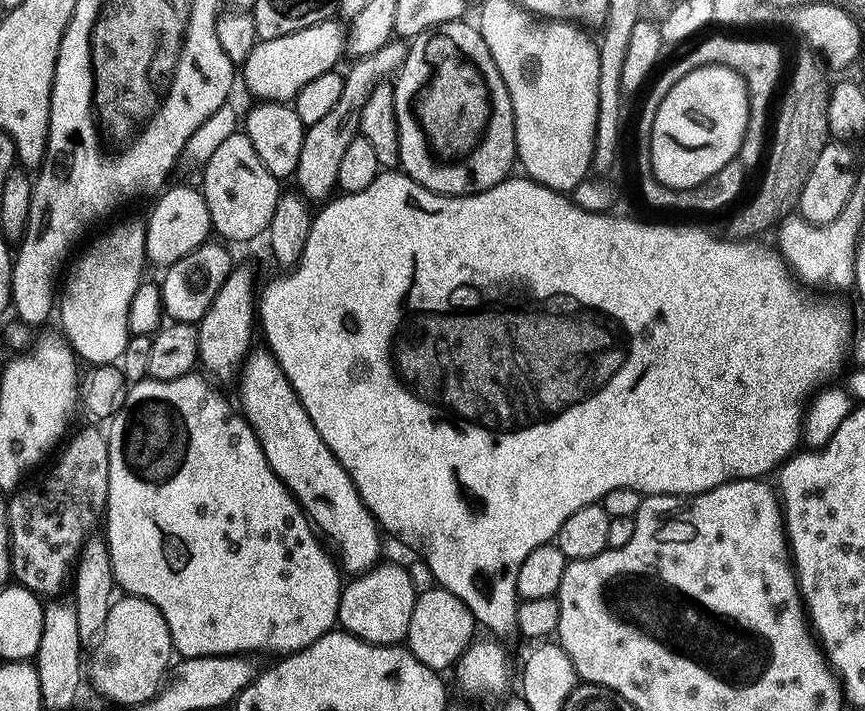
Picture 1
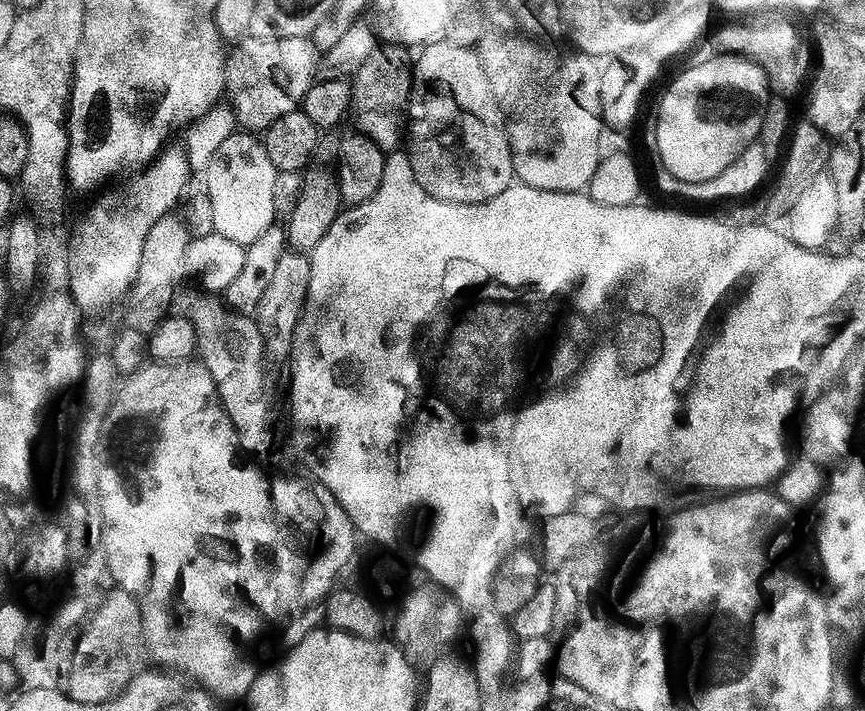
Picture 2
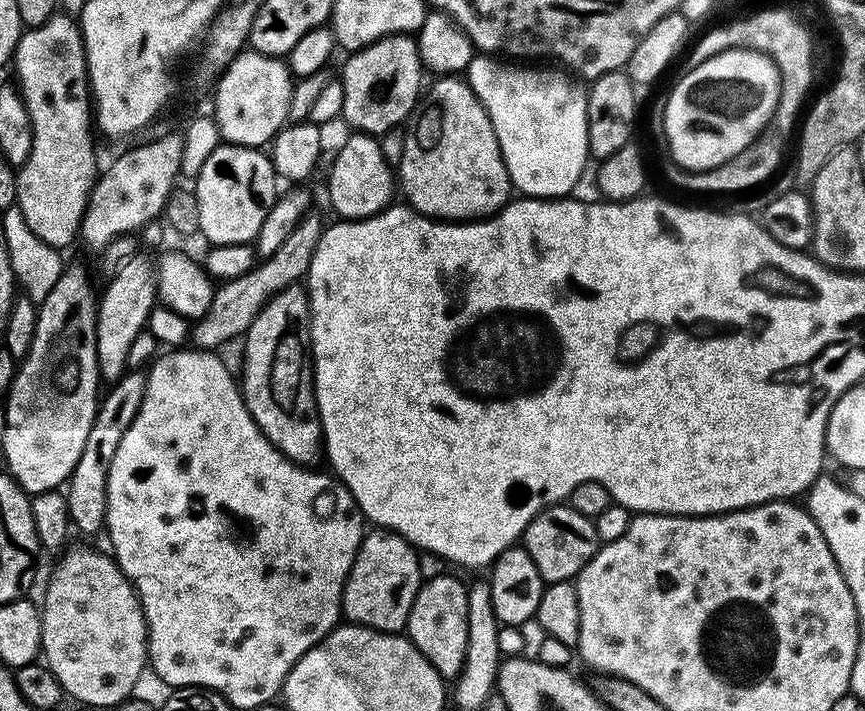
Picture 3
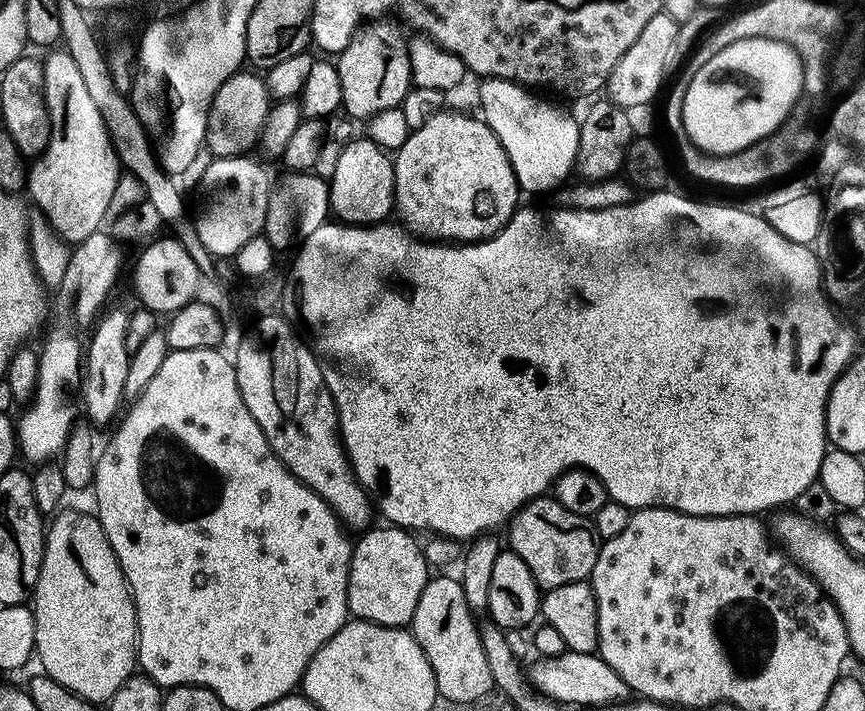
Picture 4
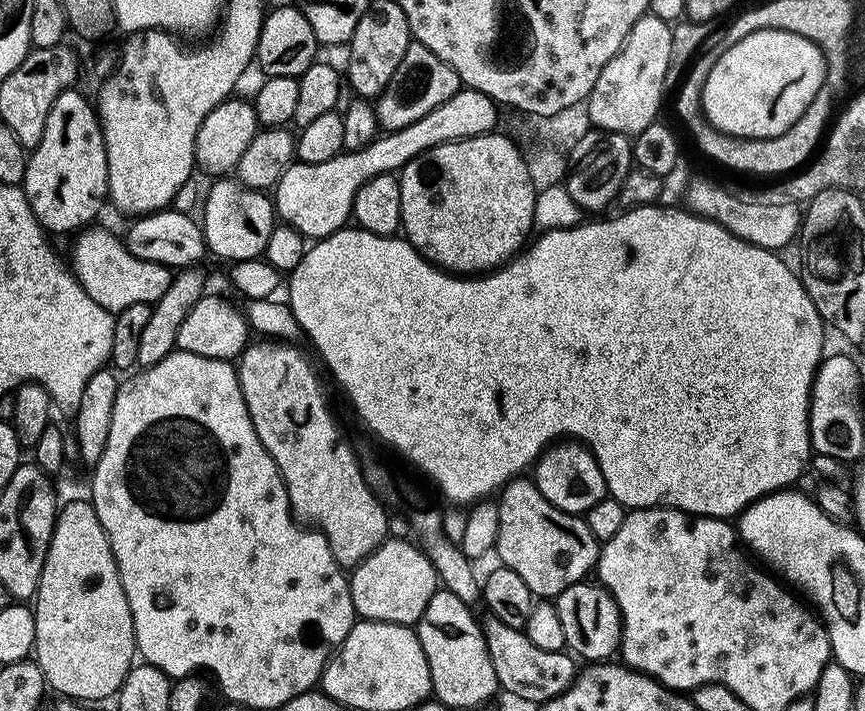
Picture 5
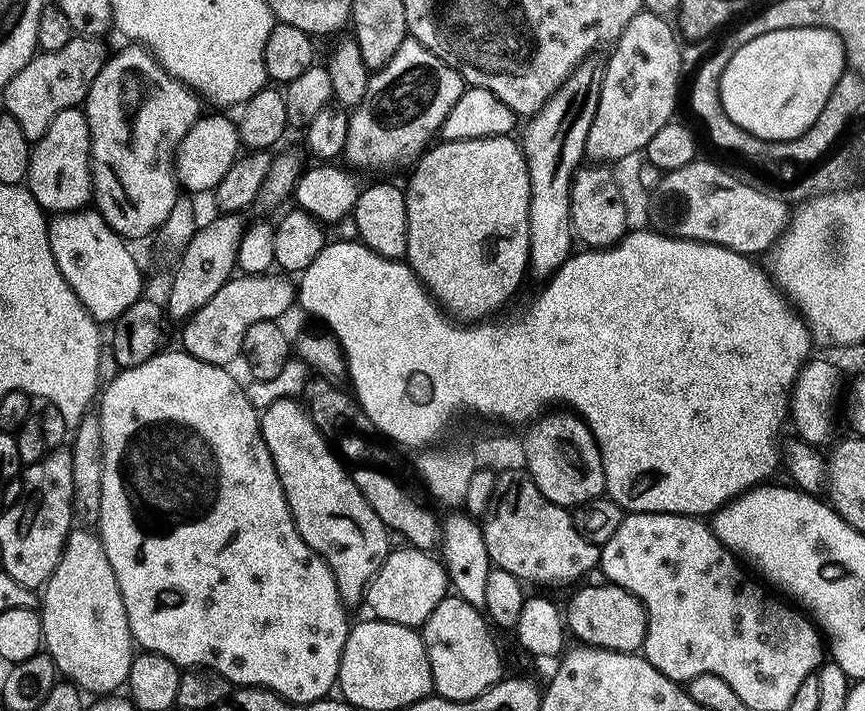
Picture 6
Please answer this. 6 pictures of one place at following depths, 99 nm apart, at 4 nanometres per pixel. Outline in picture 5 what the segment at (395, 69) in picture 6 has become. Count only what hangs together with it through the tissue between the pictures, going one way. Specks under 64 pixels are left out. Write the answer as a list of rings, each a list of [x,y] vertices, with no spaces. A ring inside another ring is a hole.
[[[415,42],[409,44],[406,54],[402,54],[402,62],[381,96],[375,97],[377,122],[381,129],[393,132],[399,128],[410,126],[410,122],[418,122],[434,106],[442,106],[446,98],[450,98],[462,87],[458,74],[438,54],[430,54],[426,46]]]

